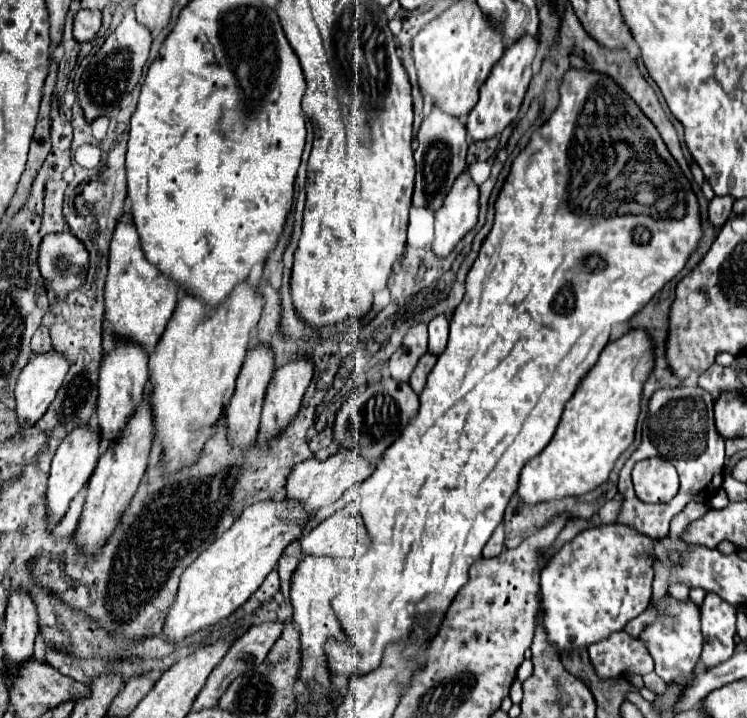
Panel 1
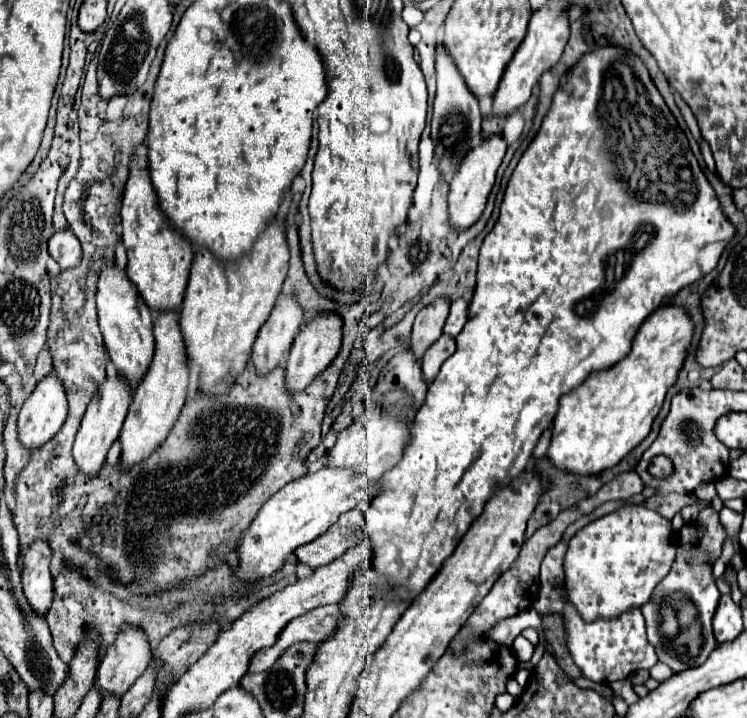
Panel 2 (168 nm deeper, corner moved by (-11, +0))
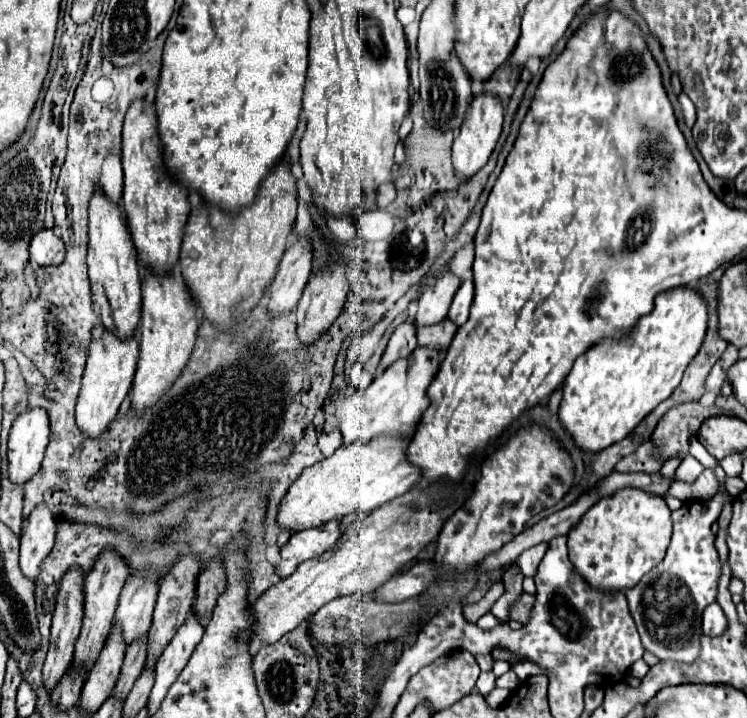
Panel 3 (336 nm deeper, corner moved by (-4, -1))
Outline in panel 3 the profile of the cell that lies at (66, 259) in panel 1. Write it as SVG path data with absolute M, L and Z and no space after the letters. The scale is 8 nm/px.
M40 230L36 236L32 236L30 246L30 260L34 260L38 266L54 266L64 260L64 242L58 238L52 230Z

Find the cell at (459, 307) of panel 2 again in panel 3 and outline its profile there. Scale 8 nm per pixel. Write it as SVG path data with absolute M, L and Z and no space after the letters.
M468 278L458 288L458 292L456 292L454 300L452 300L448 318L452 318L452 322L456 322L458 326L462 326L468 320L468 312L470 312L472 300L474 300L474 282L472 282L472 278Z

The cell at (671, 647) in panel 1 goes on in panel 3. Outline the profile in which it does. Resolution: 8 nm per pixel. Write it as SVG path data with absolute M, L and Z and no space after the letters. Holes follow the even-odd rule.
M714 494L708 500L688 500L682 508L672 512L674 534L666 558L654 566L634 588L626 588L624 594L628 598L630 614L638 626L644 648L656 654L660 660L680 660L692 662L700 652L700 622L702 610L716 602L718 594L718 578L722 572L722 560L719 558L710 524L718 520L724 504L728 502L726 494ZM642 600L678 600L676 606L660 606L658 614L648 610Z

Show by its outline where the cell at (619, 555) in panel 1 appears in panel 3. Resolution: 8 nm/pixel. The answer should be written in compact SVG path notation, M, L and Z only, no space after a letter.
M622 488L612 496L600 498L580 518L568 532L568 548L572 564L592 586L624 590L636 586L652 566L662 562L670 536L672 520L664 498L638 488Z

